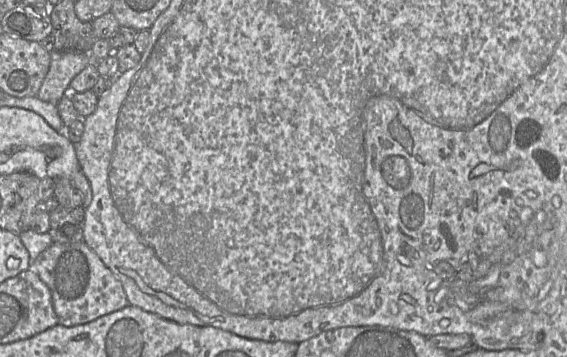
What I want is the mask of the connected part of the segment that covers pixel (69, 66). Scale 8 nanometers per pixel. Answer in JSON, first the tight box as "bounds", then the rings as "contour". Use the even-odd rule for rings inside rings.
{"bounds":[37,52,90,104],"contour":[[[49,52],[51,63],[37,97],[42,101],[57,104],[70,93],[70,83],[90,63],[86,52]]]}

